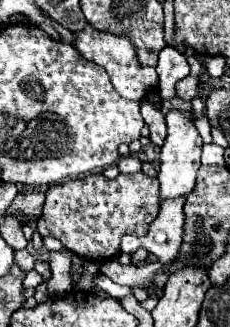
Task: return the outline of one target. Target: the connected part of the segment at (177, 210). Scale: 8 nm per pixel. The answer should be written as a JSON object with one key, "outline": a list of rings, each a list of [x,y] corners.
{"outline":[[[184,199],[164,201],[160,205],[160,215],[152,221],[146,237],[124,235],[121,239],[120,251],[131,254],[139,247],[145,247],[148,253],[158,257],[162,265],[172,263],[182,243],[182,225],[184,225],[182,205],[184,205]]]}

